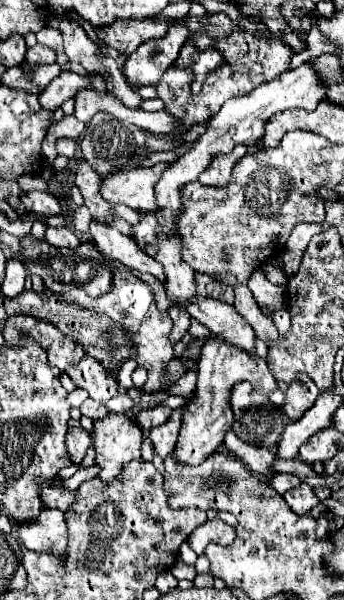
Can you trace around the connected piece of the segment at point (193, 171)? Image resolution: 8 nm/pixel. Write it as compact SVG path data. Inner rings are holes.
M305 62L303 66L283 72L279 78L275 78L273 82L267 82L259 88L255 88L251 94L243 96L243 98L231 98L227 100L221 110L209 120L207 130L193 142L191 150L187 150L185 154L177 156L167 170L163 170L161 180L155 186L155 198L157 198L157 242L159 242L159 250L155 254L155 260L163 264L165 268L165 276L167 276L167 296L173 304L181 306L179 300L185 298L193 298L195 296L195 278L193 278L193 270L191 266L187 266L187 262L183 262L181 258L181 238L177 232L177 224L181 220L181 210L183 210L183 200L181 200L181 188L189 182L195 182L197 176L209 166L213 154L229 154L237 144L245 144L245 146L253 146L265 130L265 122L275 114L275 112L283 112L283 110L295 110L295 108L303 108L307 112L313 112L319 102L323 102L323 98L327 98L327 86L321 80L317 68L313 62Z

